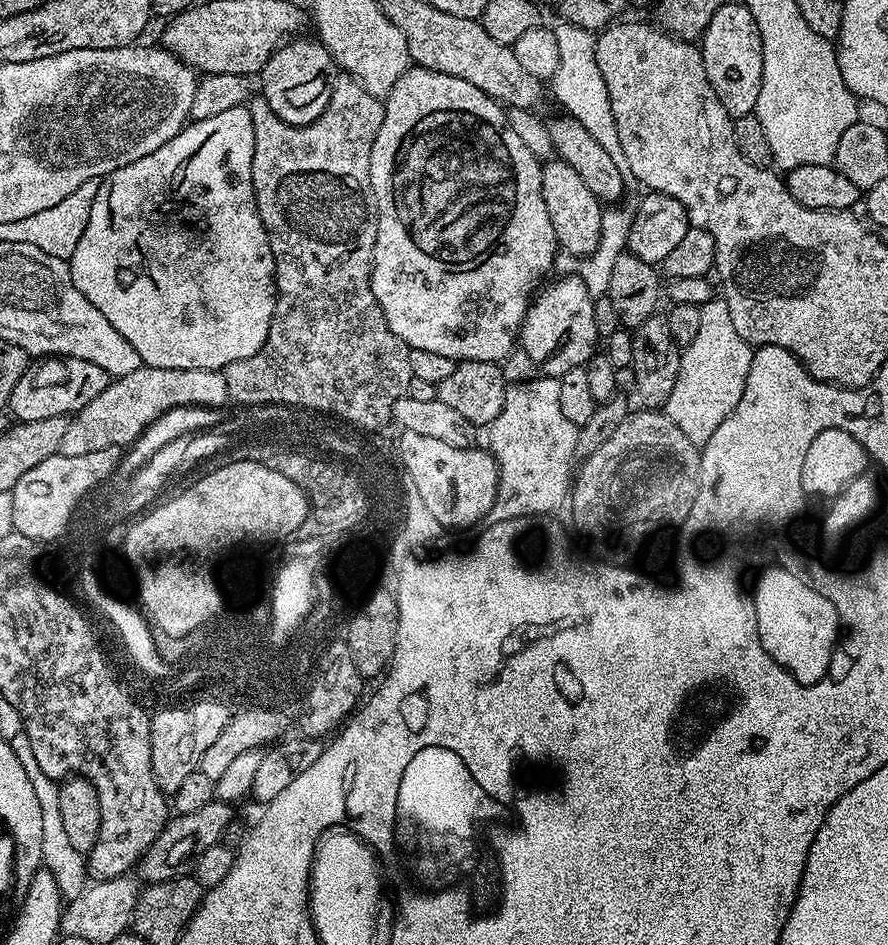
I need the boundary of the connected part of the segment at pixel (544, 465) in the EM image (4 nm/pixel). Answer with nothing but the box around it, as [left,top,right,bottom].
[486,374,579,524]

